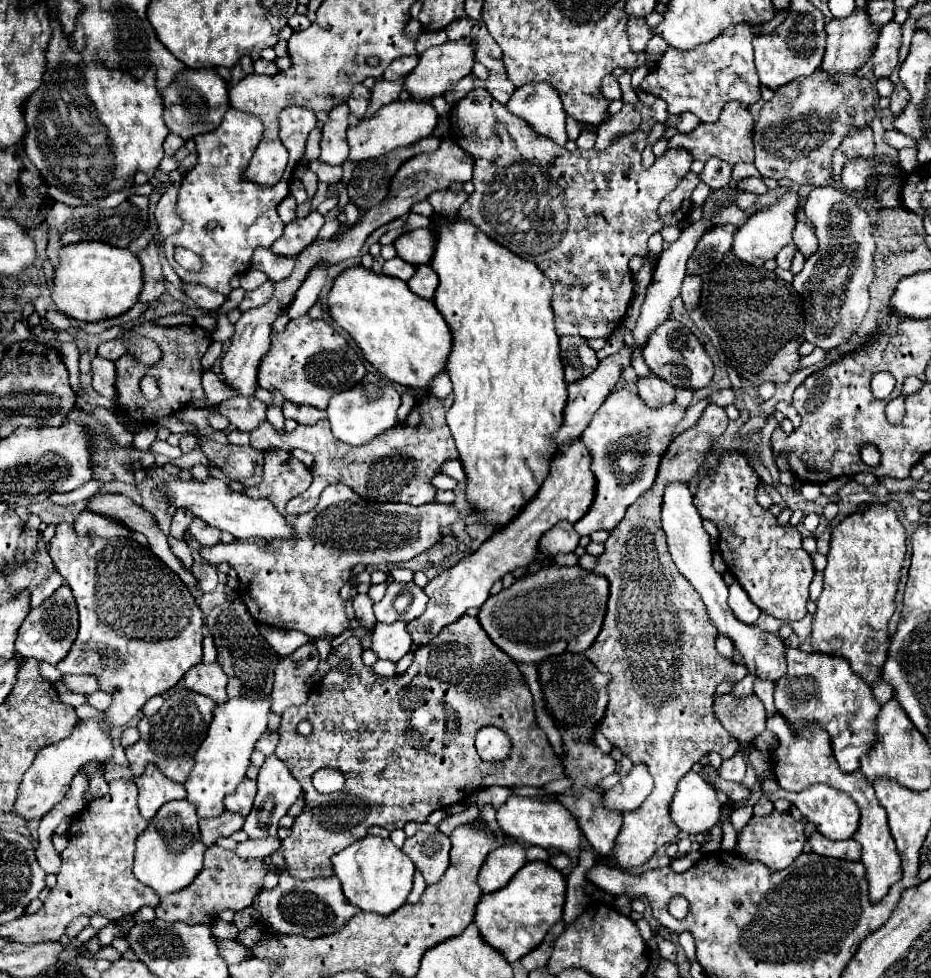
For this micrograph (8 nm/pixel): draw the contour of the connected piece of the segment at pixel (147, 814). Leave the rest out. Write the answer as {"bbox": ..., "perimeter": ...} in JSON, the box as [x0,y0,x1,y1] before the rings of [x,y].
{"bbox":[136,764,186,822],"perimeter":[[[148,764],[146,772],[140,778],[136,778],[136,786],[138,786],[138,792],[140,792],[138,808],[140,808],[140,814],[148,822],[154,818],[154,814],[166,802],[186,798],[184,786],[168,780],[154,764]]]}

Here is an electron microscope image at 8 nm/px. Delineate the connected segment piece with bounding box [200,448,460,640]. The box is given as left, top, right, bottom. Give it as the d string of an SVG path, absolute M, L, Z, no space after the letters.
M270 448L264 450L264 474L262 482L250 488L244 488L244 494L248 496L262 496L270 498L280 514L288 520L288 524L294 528L292 540L236 540L232 544L216 544L212 548L202 548L200 554L210 562L228 562L240 576L240 590L242 600L256 622L264 622L282 630L300 630L312 640L328 638L328 636L340 636L344 630L350 628L350 618L346 616L346 602L340 598L340 586L344 586L350 580L352 568L356 564L364 566L378 566L378 564L400 564L408 562L410 558L422 554L424 550L432 548L442 538L442 528L452 528L460 520L460 512L452 504L422 504L422 506L408 506L408 504L394 504L394 502L374 502L360 498L352 488L344 484L332 484L328 486L318 506L306 514L288 514L286 502L294 498L296 494L302 494L308 488L310 482L310 470L298 462L292 452Z

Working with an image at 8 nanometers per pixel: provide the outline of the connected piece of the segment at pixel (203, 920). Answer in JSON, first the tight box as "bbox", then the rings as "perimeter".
{"bbox":[156,844,268,924],"perimeter":[[[212,844],[212,848],[206,848],[204,868],[196,876],[196,880],[182,892],[166,896],[156,906],[156,914],[166,922],[182,920],[186,924],[210,924],[216,920],[214,916],[224,910],[238,912],[252,906],[256,894],[264,888],[262,880],[266,874],[268,870],[264,868],[264,860],[240,860],[234,850],[226,850],[218,844]]]}

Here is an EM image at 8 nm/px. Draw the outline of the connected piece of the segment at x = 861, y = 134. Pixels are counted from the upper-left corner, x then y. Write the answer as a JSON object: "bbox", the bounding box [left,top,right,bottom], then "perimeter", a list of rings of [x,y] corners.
{"bbox":[834,128,874,178],"perimeter":[[[864,128],[864,130],[852,130],[850,136],[844,138],[844,142],[838,146],[838,150],[834,152],[834,176],[838,178],[838,174],[844,168],[844,162],[848,160],[856,160],[856,158],[864,158],[870,160],[874,158],[874,138],[872,138],[872,130]]]}

